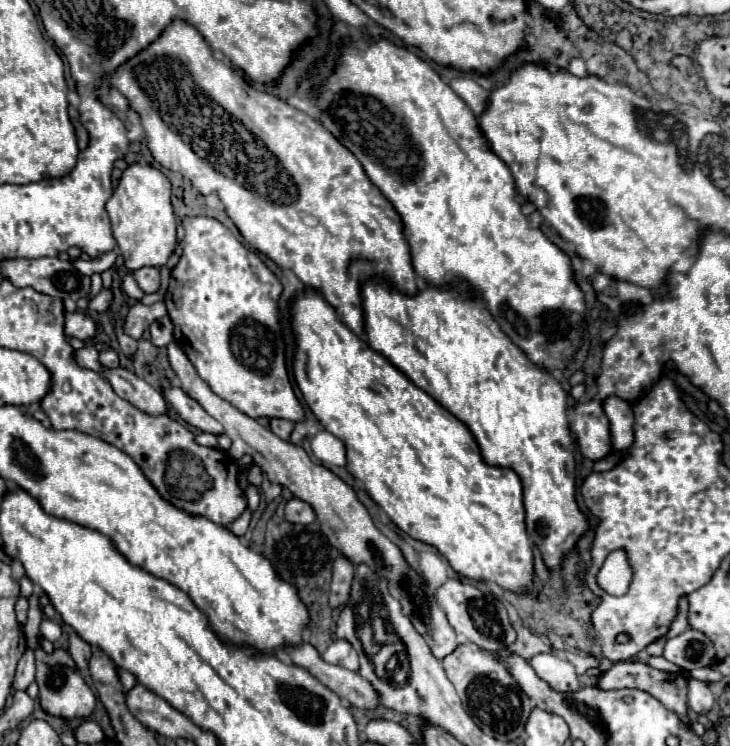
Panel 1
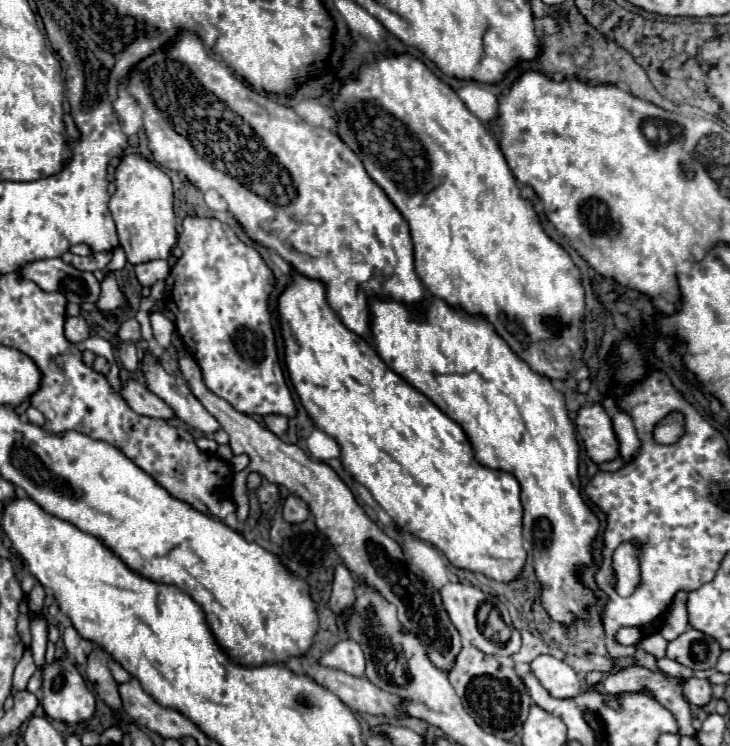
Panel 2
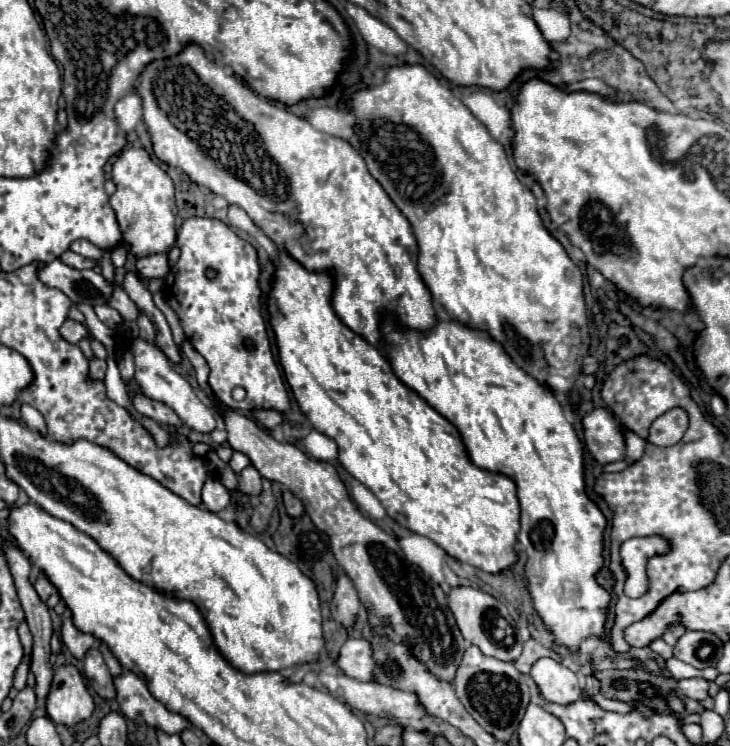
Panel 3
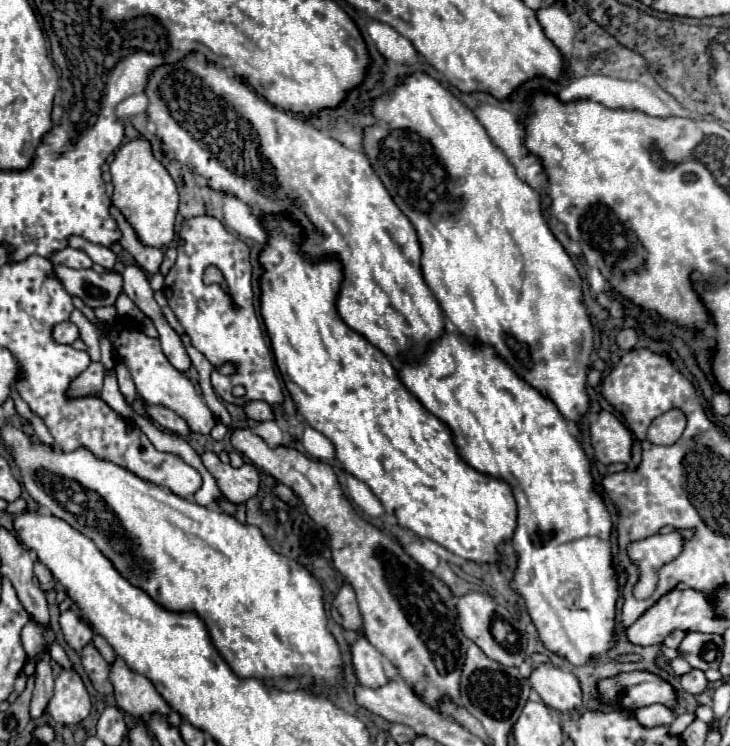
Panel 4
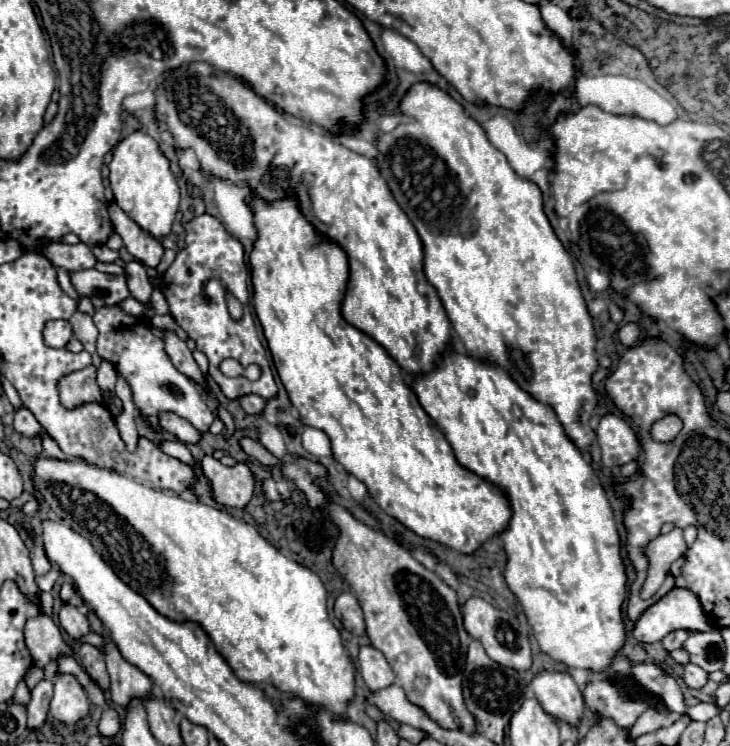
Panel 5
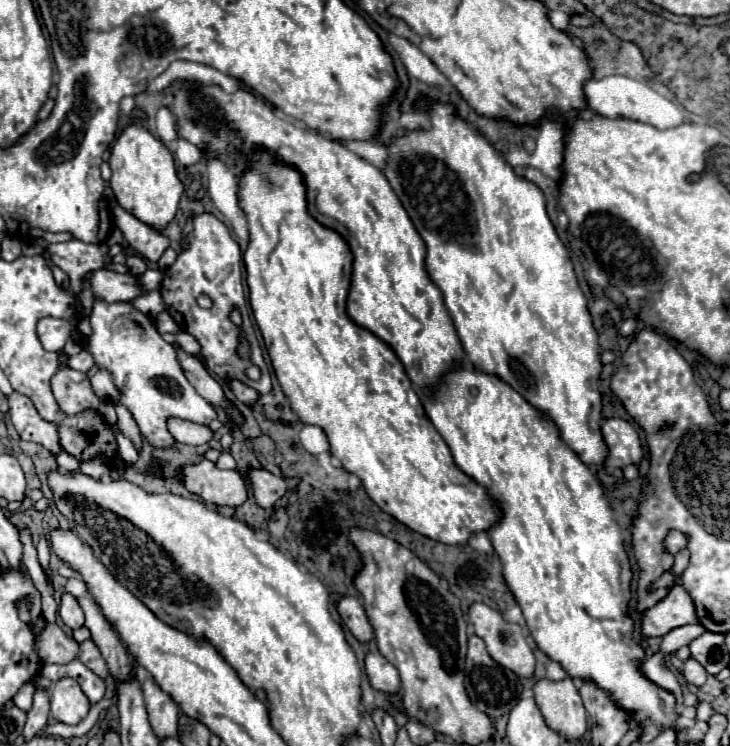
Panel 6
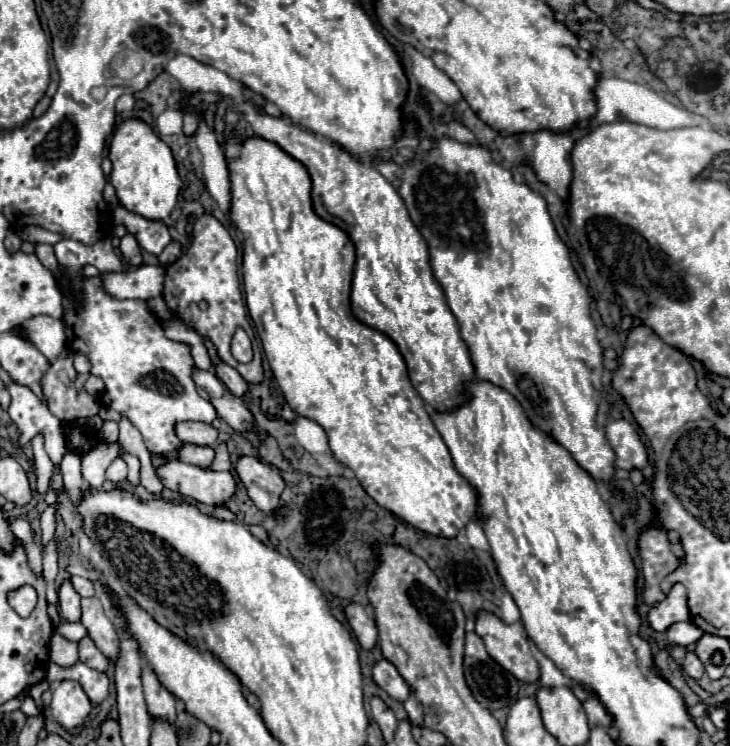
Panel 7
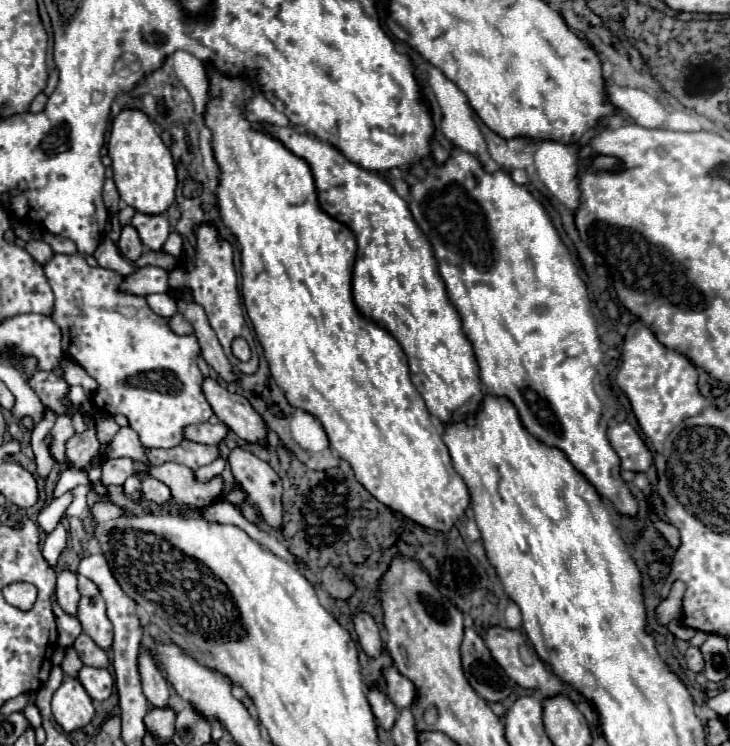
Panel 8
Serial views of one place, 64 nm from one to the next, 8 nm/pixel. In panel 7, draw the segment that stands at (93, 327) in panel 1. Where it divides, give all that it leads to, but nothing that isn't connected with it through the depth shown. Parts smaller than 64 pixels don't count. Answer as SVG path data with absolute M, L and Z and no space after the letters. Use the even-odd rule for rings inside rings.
M34 316L28 320L26 336L48 356L48 360L56 360L56 356L66 348L66 328L62 320L50 316Z

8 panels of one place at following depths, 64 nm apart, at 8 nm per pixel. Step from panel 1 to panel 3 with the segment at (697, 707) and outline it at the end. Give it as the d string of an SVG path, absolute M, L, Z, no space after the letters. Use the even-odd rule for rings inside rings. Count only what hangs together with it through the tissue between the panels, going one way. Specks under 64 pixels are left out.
M688 678L688 680L680 680L678 682L680 690L684 696L702 702L704 698L708 698L708 680L704 678Z

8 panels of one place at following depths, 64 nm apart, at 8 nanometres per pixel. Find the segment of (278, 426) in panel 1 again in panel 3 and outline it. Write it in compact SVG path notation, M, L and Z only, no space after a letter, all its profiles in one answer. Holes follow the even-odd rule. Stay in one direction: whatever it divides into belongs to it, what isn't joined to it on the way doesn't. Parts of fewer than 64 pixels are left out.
M256 410L254 416L256 416L256 420L260 420L260 424L262 424L264 428L268 428L268 430L278 428L278 426L282 424L282 420L284 420L282 414L276 412L276 410Z

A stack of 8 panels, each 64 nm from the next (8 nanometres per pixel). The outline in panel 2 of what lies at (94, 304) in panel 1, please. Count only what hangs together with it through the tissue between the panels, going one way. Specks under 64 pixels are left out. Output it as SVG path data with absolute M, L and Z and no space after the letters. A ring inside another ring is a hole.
M110 274L110 276L106 278L106 282L104 282L104 288L102 288L100 298L98 298L98 302L96 302L96 308L98 308L100 312L110 312L110 310L120 308L120 306L126 306L126 300L124 300L122 292L118 290L118 284L116 284L114 276Z

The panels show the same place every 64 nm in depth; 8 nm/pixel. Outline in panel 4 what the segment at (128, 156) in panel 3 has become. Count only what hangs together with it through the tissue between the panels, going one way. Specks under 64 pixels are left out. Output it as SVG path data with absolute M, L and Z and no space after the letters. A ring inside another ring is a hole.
M132 140L118 148L110 164L114 194L112 204L122 212L126 222L134 228L138 240L150 248L164 248L174 240L174 220L178 212L176 184L166 168L152 156L148 140Z

